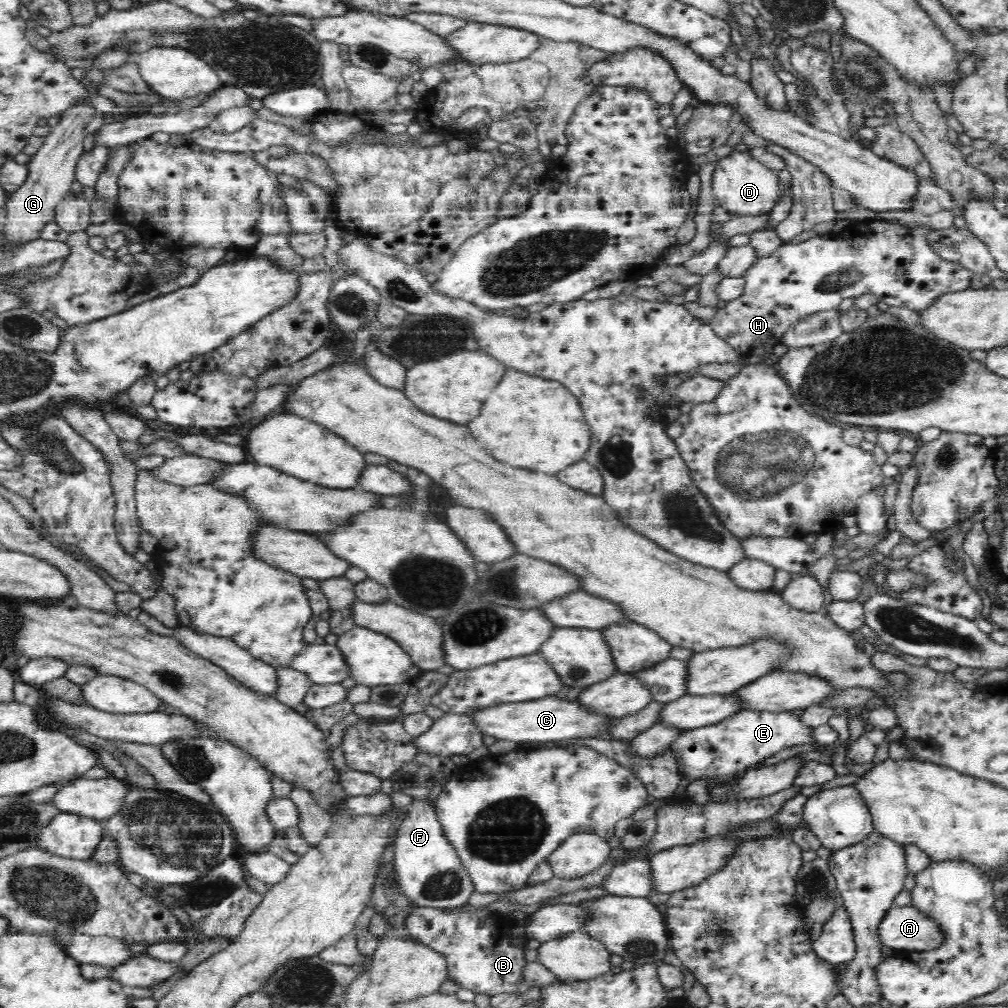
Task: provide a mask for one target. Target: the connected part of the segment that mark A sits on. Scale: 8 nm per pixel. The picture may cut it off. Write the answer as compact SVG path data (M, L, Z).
M916 905L893 906L880 926L882 943L899 953L936 950L948 938L942 925Z

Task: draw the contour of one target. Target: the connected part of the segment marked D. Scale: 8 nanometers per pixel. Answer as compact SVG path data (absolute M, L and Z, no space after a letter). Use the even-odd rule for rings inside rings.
M732 151L713 163L711 188L719 201L719 207L735 216L758 216L774 209L782 190L778 187L778 174L756 160L750 151Z

